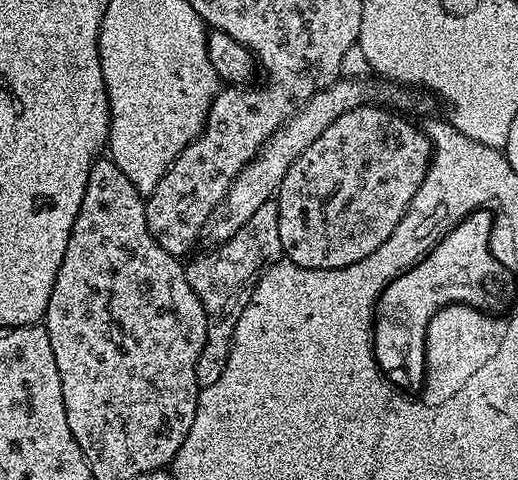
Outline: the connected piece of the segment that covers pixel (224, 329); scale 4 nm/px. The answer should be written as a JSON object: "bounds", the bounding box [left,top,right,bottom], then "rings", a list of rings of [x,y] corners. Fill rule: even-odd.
{"bounds":[184,200,283,389],"rings":[[[271,200],[262,203],[262,207],[258,207],[258,211],[254,211],[254,215],[250,215],[250,219],[246,219],[230,239],[187,262],[184,270],[186,283],[194,287],[194,295],[198,295],[208,316],[208,342],[202,347],[196,368],[201,389],[210,387],[210,383],[218,383],[218,375],[222,375],[228,362],[238,315],[242,315],[246,303],[250,303],[250,295],[260,278],[267,274],[275,261],[281,260],[283,251],[278,239],[278,207],[275,200]]]}

